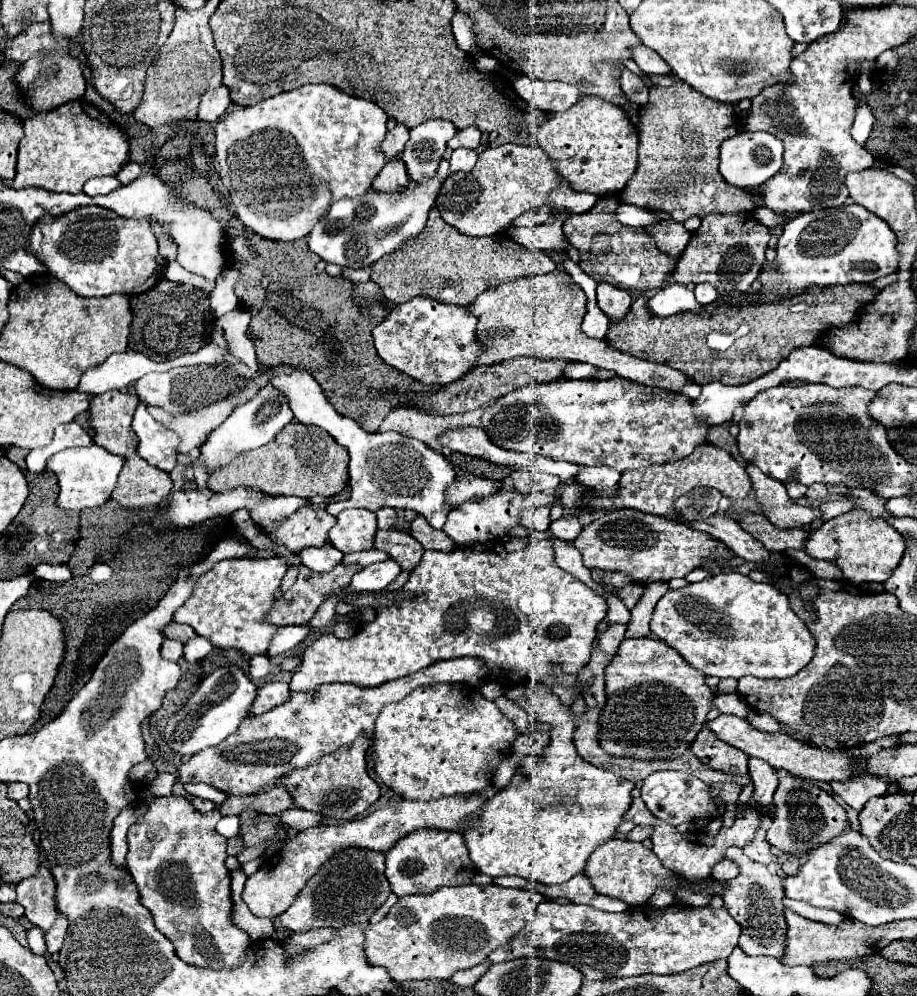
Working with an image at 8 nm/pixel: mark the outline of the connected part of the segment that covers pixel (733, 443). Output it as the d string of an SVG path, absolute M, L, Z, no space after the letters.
M725 422L721 426L715 426L715 428L709 428L709 434L707 434L707 440L723 450L727 450L741 466L747 466L747 462L741 458L739 450L737 450L737 424L735 422Z

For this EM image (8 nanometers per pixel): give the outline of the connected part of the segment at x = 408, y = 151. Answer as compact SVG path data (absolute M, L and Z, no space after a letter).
M427 120L411 128L411 136L403 150L403 162L407 174L413 182L419 182L423 176L431 176L447 148L447 140L455 136L457 128L449 120Z

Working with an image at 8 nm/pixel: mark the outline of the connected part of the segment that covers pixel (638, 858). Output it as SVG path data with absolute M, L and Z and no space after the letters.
M609 840L597 846L597 850L589 856L585 872L599 894L619 898L627 902L629 906L645 904L657 888L667 888L675 892L675 888L681 886L675 872L667 870L649 848L645 848L639 842L629 842L629 840Z

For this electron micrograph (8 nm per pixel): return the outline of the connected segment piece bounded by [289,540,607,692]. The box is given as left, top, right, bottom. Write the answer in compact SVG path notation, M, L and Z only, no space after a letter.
M489 540L481 546L471 546L471 548L455 548L453 552L437 552L437 550L425 550L419 566L415 566L409 574L409 582L403 586L403 590L413 590L417 594L417 598L413 600L401 600L399 606L387 606L387 608L377 608L375 620L365 624L353 638L347 640L339 640L335 636L321 636L317 638L301 656L301 664L293 674L291 680L291 690L293 692L313 692L317 690L317 686L323 684L333 684L333 682L345 682L345 684L355 684L361 688L373 688L373 686L381 686L385 682L391 682L395 678L401 676L409 676L413 672L419 672L427 666L431 666L437 660L445 660L445 658L461 658L461 656L475 656L481 658L485 662L487 668L487 676L489 680L495 680L499 684L503 684L505 688L515 686L515 684L523 684L529 682L533 674L537 674L539 682L553 682L553 668L561 666L561 670L565 670L567 674L577 674L579 670L583 670L590 660L591 650L597 636L597 624L605 618L607 614L607 598L597 594L593 588L583 586L581 580L573 578L569 572L561 570L555 562L555 550L553 550L553 542L551 540L533 540L531 544L527 544L525 548L517 550L517 552L507 552L501 544L501 540Z

